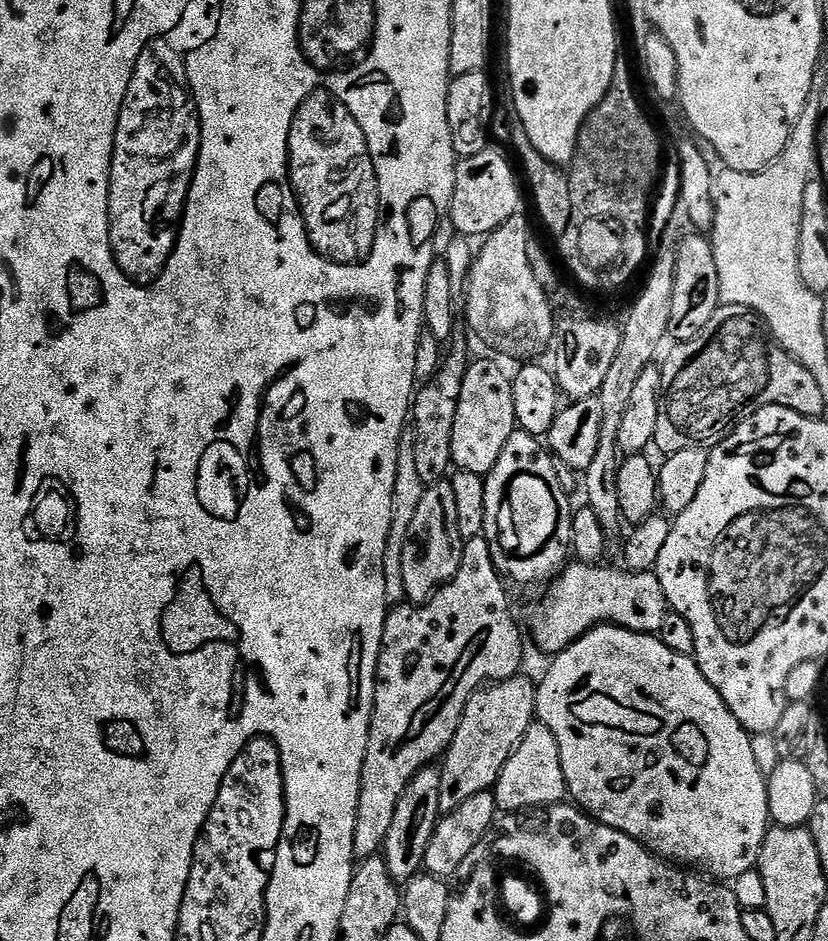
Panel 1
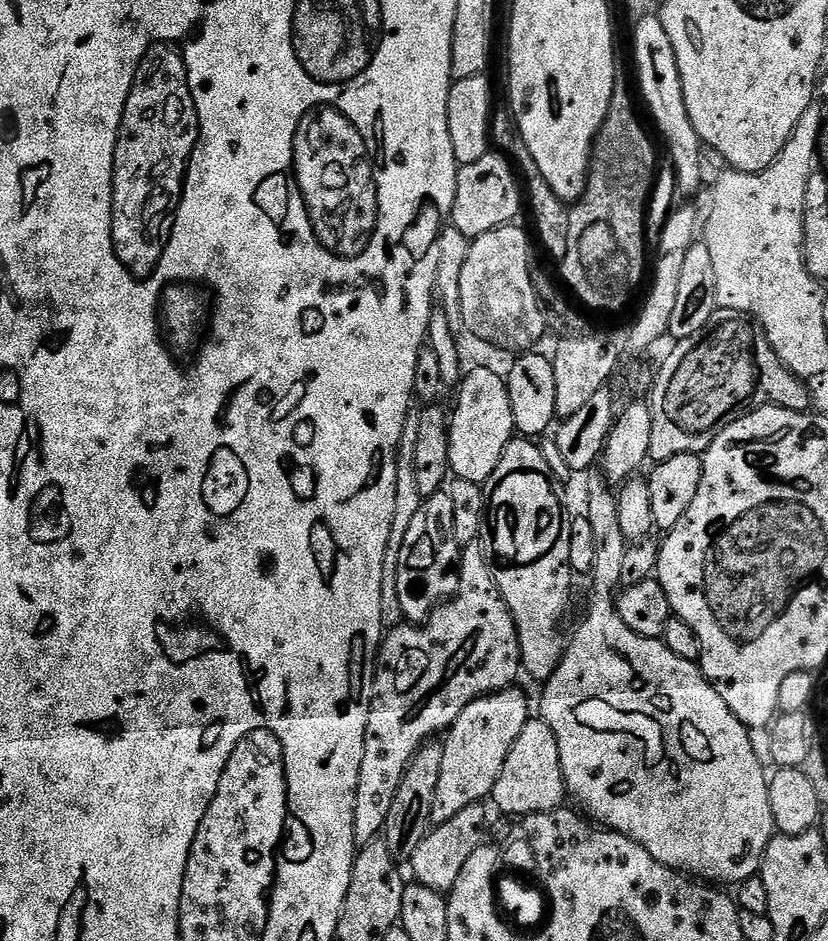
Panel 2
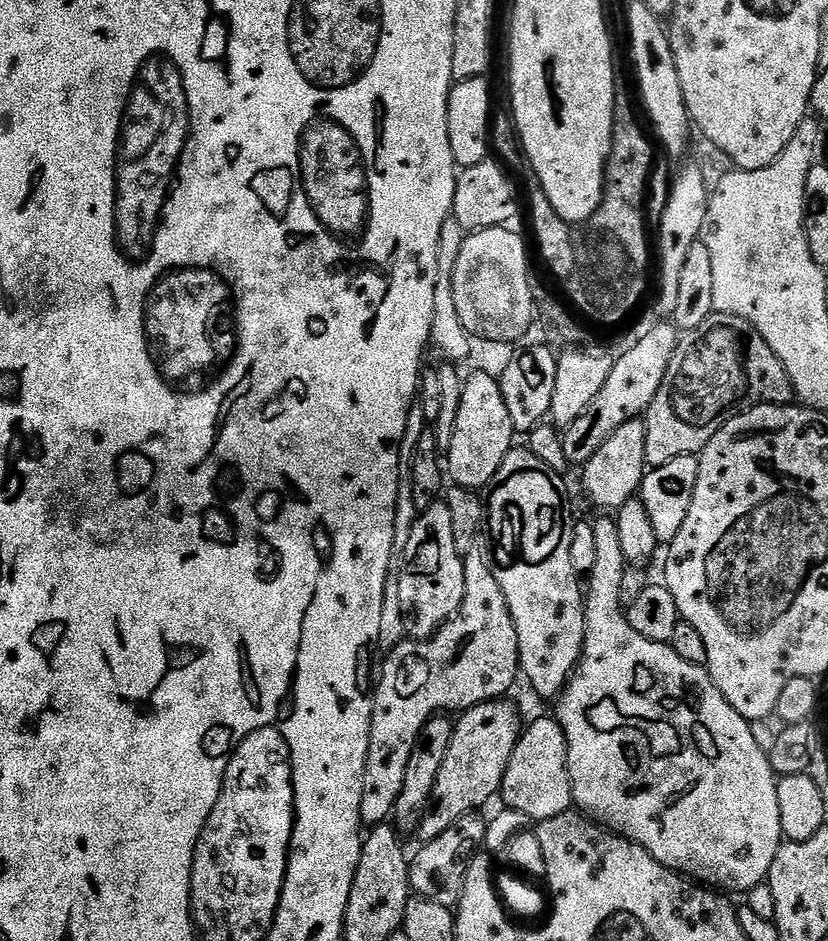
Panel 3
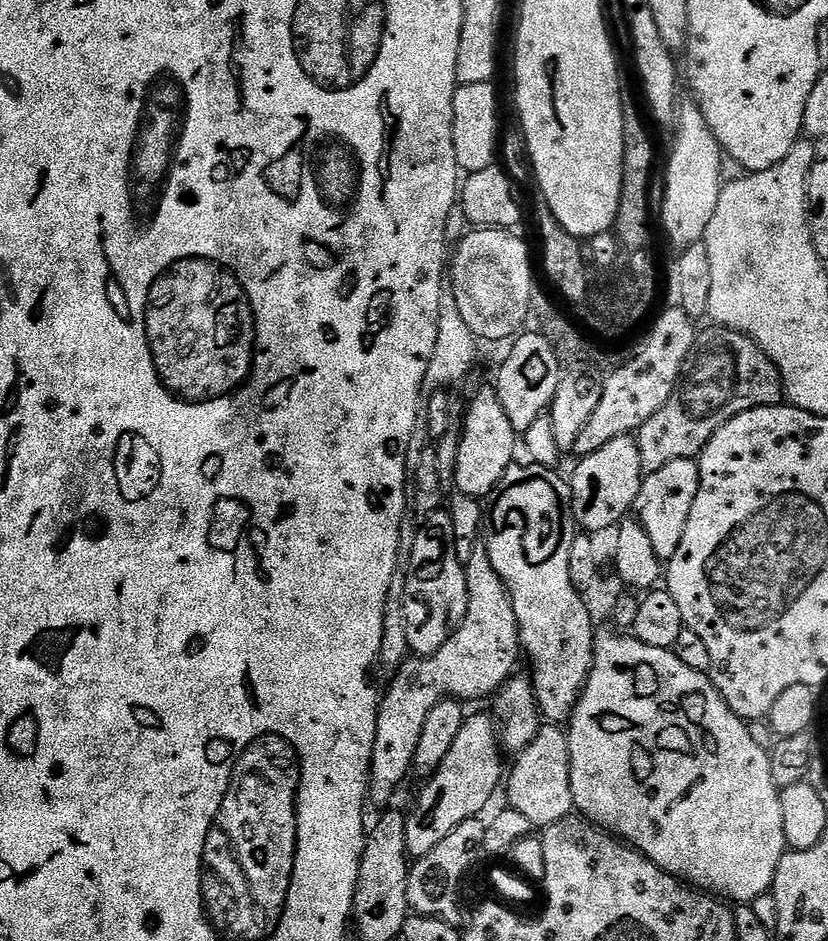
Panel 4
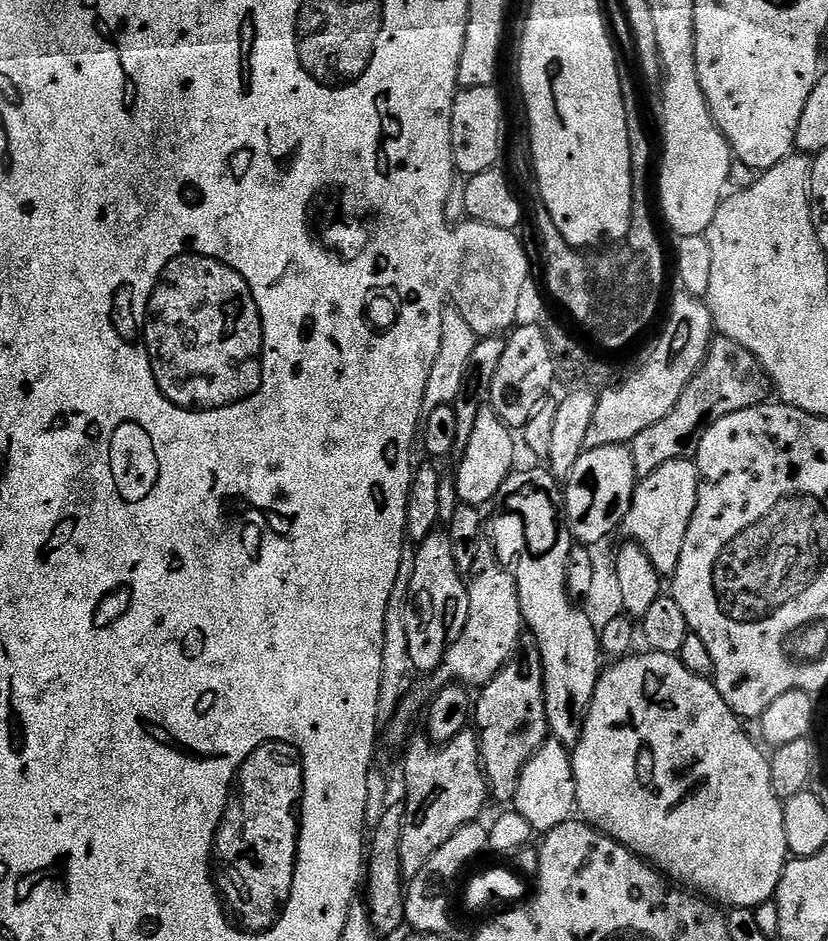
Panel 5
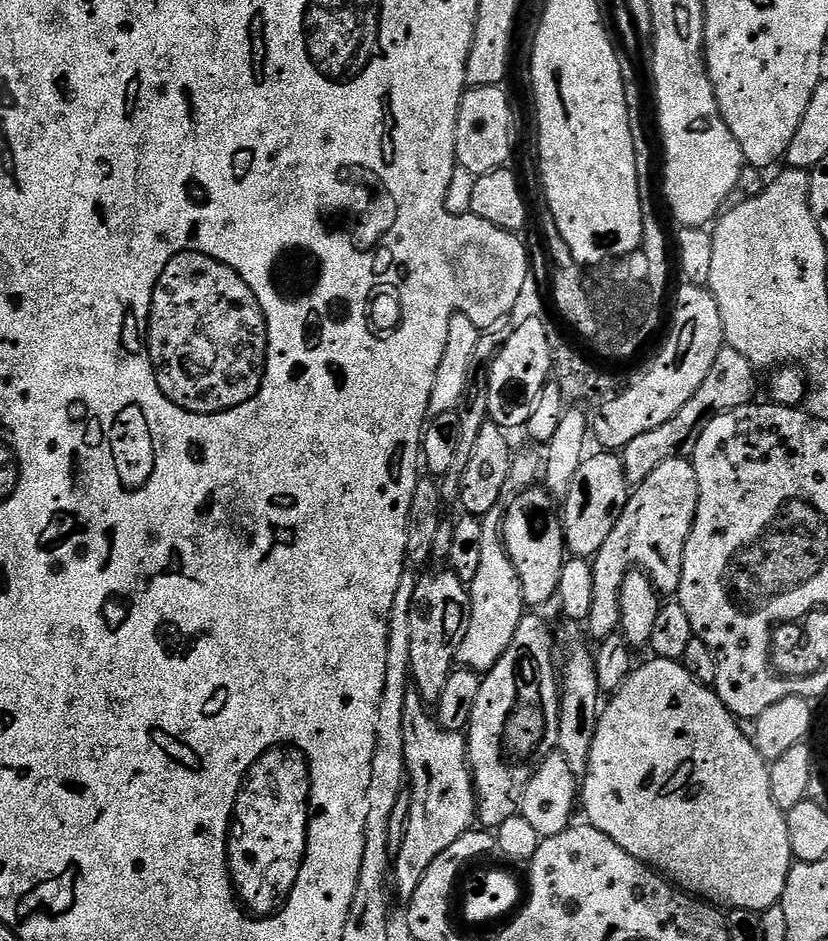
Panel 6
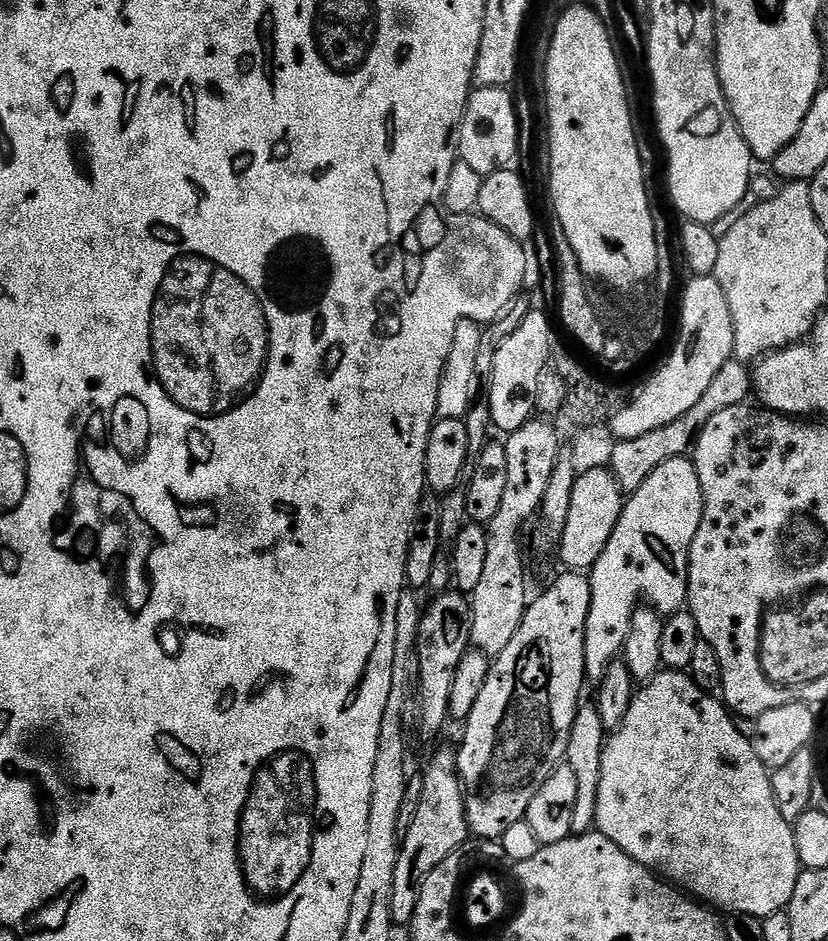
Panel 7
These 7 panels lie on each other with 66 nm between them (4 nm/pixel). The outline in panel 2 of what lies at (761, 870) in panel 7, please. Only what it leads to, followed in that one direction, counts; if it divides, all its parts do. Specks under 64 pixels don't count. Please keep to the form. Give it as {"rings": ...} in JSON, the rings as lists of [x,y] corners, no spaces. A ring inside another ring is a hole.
{"rings":[[[589,471],[586,479],[588,479],[586,515],[590,522],[590,530],[594,533],[594,566],[590,573],[592,605],[589,606],[584,621],[577,626],[576,633],[573,636],[571,633],[564,649],[564,658],[556,667],[555,674],[543,685],[544,697],[540,700],[540,712],[538,712],[539,719],[544,720],[546,726],[554,730],[554,738],[558,738],[558,754],[562,754],[562,774],[567,795],[571,799],[573,796],[580,803],[579,811],[589,821],[595,822],[609,832],[617,832],[630,838],[630,842],[638,842],[638,846],[642,846],[642,850],[646,850],[646,854],[650,854],[650,858],[654,858],[662,866],[672,868],[675,872],[685,873],[692,878],[699,878],[704,882],[715,882],[720,886],[728,886],[724,884],[739,886],[743,880],[748,880],[759,873],[760,863],[763,862],[766,854],[766,846],[772,841],[776,832],[776,823],[770,810],[769,773],[754,755],[754,746],[750,746],[748,737],[749,729],[745,728],[738,718],[734,718],[730,706],[722,702],[718,690],[714,690],[714,686],[701,672],[699,663],[678,658],[678,654],[674,654],[674,650],[670,650],[663,639],[660,639],[663,637],[668,621],[673,619],[673,614],[670,602],[659,582],[653,578],[644,580],[633,588],[624,588],[621,591],[620,601],[616,604],[612,595],[615,594],[616,588],[621,587],[622,565],[630,542],[622,534],[622,526],[618,522],[617,493],[610,487],[603,471]]]}

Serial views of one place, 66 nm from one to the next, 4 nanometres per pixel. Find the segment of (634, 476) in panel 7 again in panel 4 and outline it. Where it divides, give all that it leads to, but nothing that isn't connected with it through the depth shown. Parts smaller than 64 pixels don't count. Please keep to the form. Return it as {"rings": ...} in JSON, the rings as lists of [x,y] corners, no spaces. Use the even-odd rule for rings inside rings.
{"rings":[[[708,326],[696,338],[684,375],[674,394],[641,426],[636,441],[642,454],[642,470],[647,474],[662,470],[666,462],[699,457],[710,438],[738,414],[755,408],[769,408],[785,399],[784,383],[774,362],[746,334],[733,328]]]}

